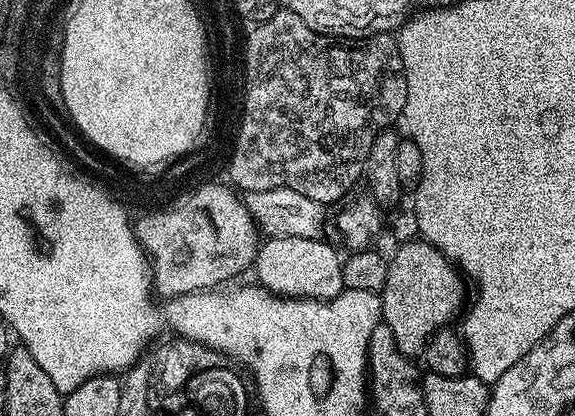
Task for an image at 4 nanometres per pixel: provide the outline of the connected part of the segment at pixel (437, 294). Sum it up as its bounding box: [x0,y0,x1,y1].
[380,242,465,357]

